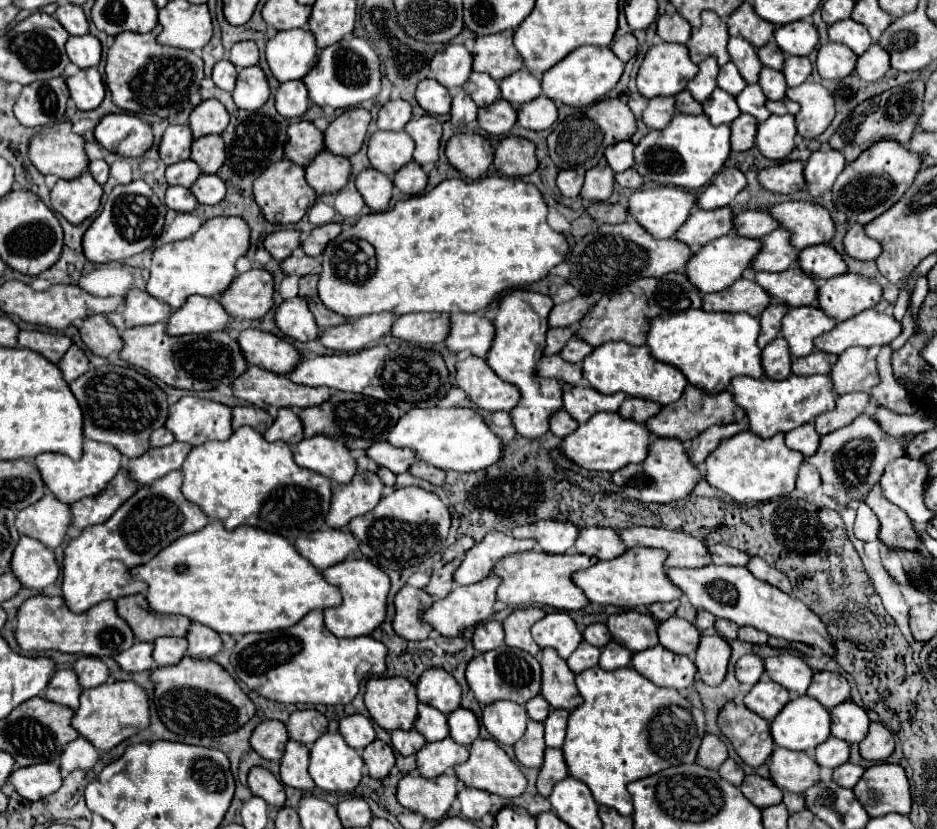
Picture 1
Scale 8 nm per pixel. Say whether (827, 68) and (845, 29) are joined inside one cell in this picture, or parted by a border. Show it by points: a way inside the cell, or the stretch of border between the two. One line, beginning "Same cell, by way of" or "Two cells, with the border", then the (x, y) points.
Two cells, with the border (829, 41), (838, 44), (844, 44), (844, 46), (848, 46), (848, 48), (850, 48), (852, 52), (855, 52), (859, 57)

